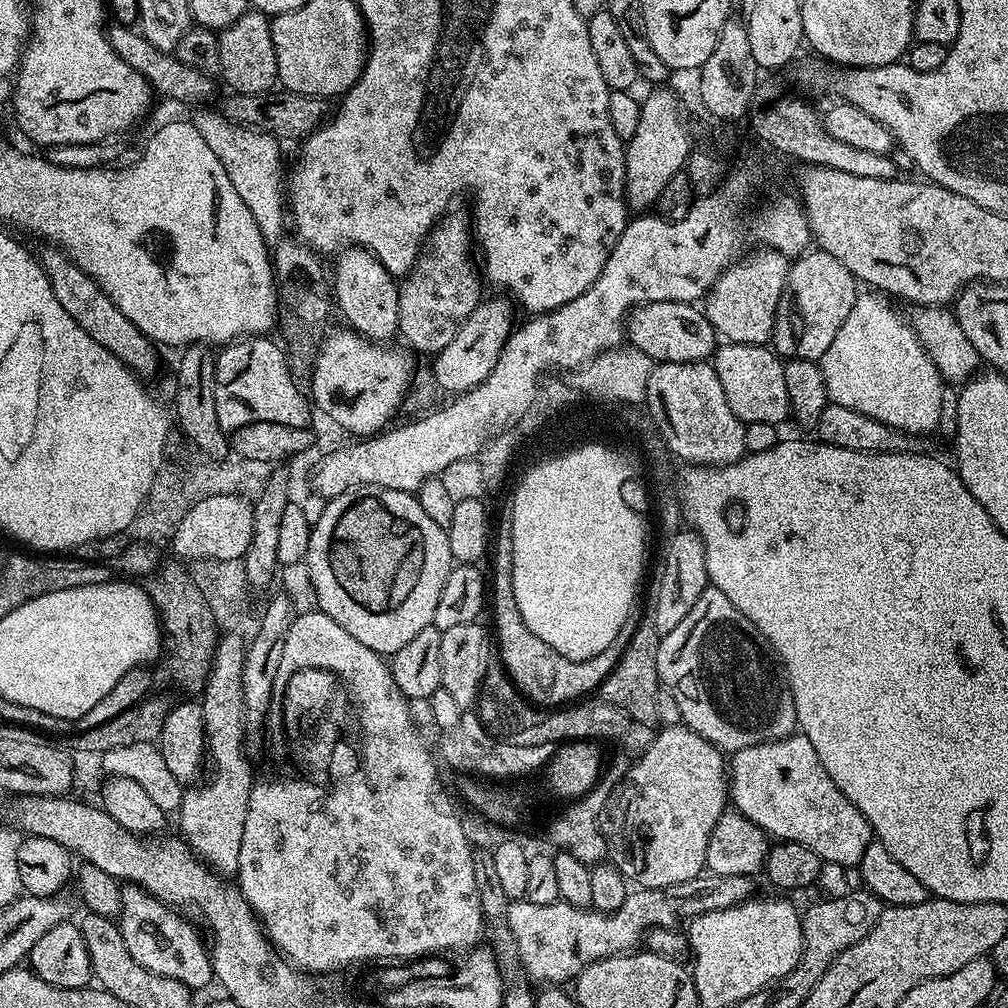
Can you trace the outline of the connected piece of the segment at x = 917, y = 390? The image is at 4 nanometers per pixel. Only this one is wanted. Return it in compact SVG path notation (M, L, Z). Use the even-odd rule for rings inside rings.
M872 290L857 295L846 322L842 322L834 342L830 342L830 350L818 361L828 399L838 406L850 406L850 410L866 414L899 432L935 433L945 381L941 380L936 363L926 354L915 328L887 302L883 295Z

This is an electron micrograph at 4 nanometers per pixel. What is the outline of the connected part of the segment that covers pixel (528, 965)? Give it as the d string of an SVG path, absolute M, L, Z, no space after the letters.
M523 898L509 903L506 928L516 942L519 963L528 971L527 979L544 980L548 986L564 986L575 981L582 969L608 956L622 956L628 944L618 918L608 918L608 912L579 908L562 899L538 906Z

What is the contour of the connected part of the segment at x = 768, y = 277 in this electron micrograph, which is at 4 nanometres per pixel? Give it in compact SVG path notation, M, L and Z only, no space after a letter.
M761 247L740 257L714 282L702 301L702 311L716 332L730 344L767 345L772 338L778 302L786 286L789 257Z

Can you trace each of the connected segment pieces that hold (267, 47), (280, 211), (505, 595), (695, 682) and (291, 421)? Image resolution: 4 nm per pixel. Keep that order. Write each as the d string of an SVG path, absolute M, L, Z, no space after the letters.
M249 10L238 18L229 28L219 33L220 59L219 75L229 84L231 91L236 94L256 96L259 92L267 92L277 87L278 58L274 54L272 41L272 22L263 12Z
M219 111L200 112L191 117L192 125L202 134L202 139L214 150L218 162L222 162L222 170L230 174L230 182L234 182L234 190L238 190L238 198L246 202L258 230L264 235L264 242L274 246L285 235L286 228L286 176L280 173L281 141L268 132L261 132L246 124L236 124L228 120Z
M504 510L500 517L494 520L494 552L496 548L496 577L490 580L490 612L496 615L496 640L494 636L494 644L500 653L500 661L504 663L504 669L508 671L508 676L516 684L517 688L537 706L564 706L569 702L579 701L581 698L587 697L589 694L595 693L607 676L615 670L616 664L622 658L627 644L630 642L632 635L635 634L637 621L629 618L622 630L618 630L618 635L614 637L614 642L610 642L610 646L606 646L606 650L602 650L602 654L594 654L594 658L586 658L585 660L571 660L562 654L558 654L558 650L554 650L550 646L546 646L546 642L542 642L542 638L538 638L538 634L534 634L534 630L530 630L530 626L526 626L526 622L522 618L522 614L518 610L518 602L514 598L514 582L512 581L512 513Z
M710 586L702 590L702 598L694 602L690 614L686 614L686 618L662 638L658 646L657 674L659 683L674 694L674 702L678 702L680 719L685 726L706 738L715 748L731 754L767 740L781 740L797 731L792 688L773 656L767 638L754 627L750 618L746 618L746 614L742 614L722 590Z
M264 334L250 336L219 349L216 356L216 403L219 405L220 422L226 428L234 428L238 422L256 418L266 418L268 422L281 422L298 429L311 425L313 409L305 393L303 396L296 385L297 377L288 367L285 349L268 339L272 338Z

